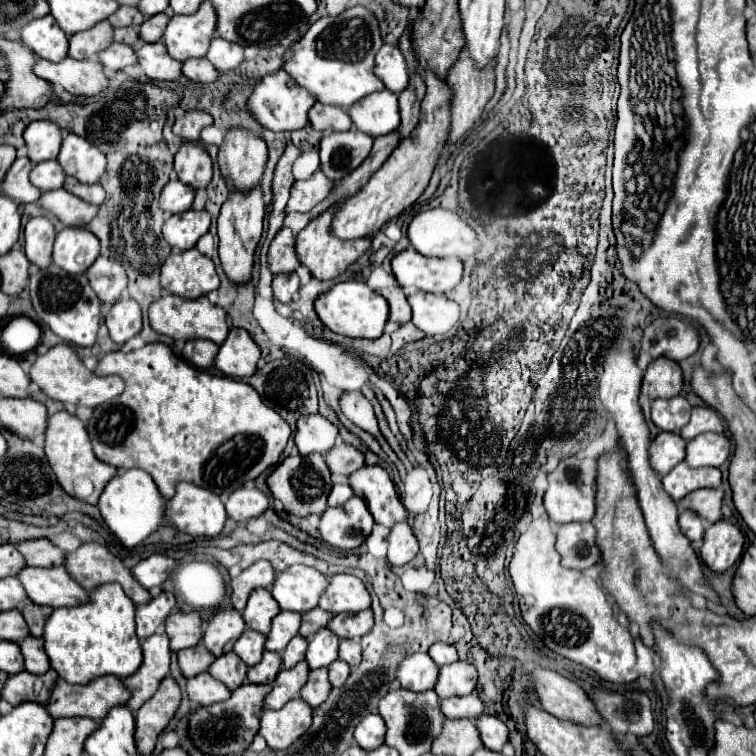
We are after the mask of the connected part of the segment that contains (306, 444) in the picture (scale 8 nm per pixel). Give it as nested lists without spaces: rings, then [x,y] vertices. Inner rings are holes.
[[[309,413],[299,417],[295,429],[295,445],[301,455],[309,453],[325,453],[335,445],[337,427],[321,417],[319,413]]]

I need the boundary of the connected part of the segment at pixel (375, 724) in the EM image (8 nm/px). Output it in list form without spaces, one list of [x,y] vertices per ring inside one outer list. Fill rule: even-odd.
[[[379,713],[367,715],[355,729],[355,741],[359,747],[363,747],[365,751],[377,749],[379,745],[383,745],[383,737],[387,733],[387,727],[383,725],[383,717],[379,717]]]

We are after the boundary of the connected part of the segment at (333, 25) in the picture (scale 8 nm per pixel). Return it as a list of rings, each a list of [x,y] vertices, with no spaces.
[[[351,7],[337,17],[321,17],[315,21],[309,31],[283,53],[283,69],[299,87],[315,95],[317,101],[349,109],[365,95],[385,89],[373,73],[373,61],[381,45],[383,39],[375,15],[365,7]]]

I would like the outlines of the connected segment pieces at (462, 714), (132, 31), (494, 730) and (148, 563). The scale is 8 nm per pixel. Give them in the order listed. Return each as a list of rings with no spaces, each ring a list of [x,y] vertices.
[[[477,693],[467,697],[451,697],[441,701],[441,711],[447,719],[475,719],[483,715],[483,701],[477,697]]]
[[[123,27],[123,29],[115,29],[115,41],[123,41],[127,45],[137,45],[141,41],[139,37],[139,29],[135,27]]]
[[[483,715],[479,719],[475,719],[475,725],[481,733],[483,745],[491,751],[501,751],[505,747],[505,743],[509,741],[509,731],[507,725],[503,721],[499,721],[493,715]]]
[[[155,553],[155,555],[142,560],[139,565],[135,565],[131,571],[143,587],[151,589],[155,585],[161,585],[171,575],[173,569],[175,569],[175,559]]]

